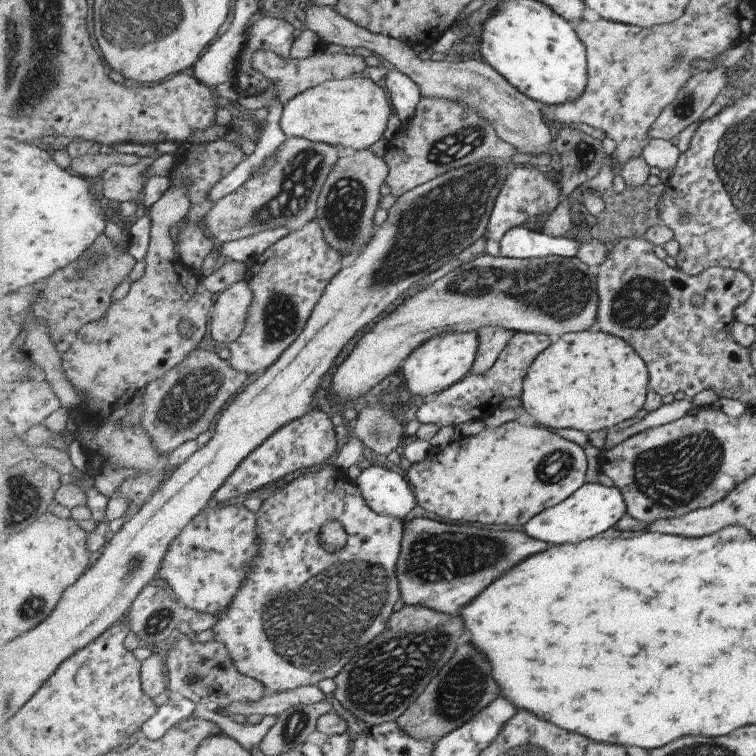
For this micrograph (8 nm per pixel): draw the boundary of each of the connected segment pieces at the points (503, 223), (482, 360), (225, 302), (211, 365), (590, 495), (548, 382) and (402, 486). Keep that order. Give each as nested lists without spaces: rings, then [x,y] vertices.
[[[525,164],[514,167],[496,200],[489,228],[485,232],[486,252],[489,255],[493,257],[501,255],[501,240],[511,228],[522,227],[527,222],[533,222],[541,214],[548,217],[559,206],[559,202],[563,201],[561,199],[561,186],[545,175],[544,168],[537,168],[533,165]]]
[[[488,326],[478,330],[477,334],[481,344],[479,344],[477,360],[470,374],[487,374],[500,358],[509,340],[518,332],[501,328],[501,326]]]
[[[242,280],[218,294],[210,321],[210,334],[217,342],[231,344],[243,334],[253,304],[253,290]]]
[[[197,349],[189,354],[185,362],[144,388],[140,408],[143,428],[159,452],[172,453],[183,442],[197,438],[205,430],[212,430],[224,409],[251,381],[249,374],[235,370],[229,359],[221,359],[217,353]]]
[[[585,483],[561,504],[535,515],[531,522],[525,524],[524,531],[531,538],[542,540],[548,545],[579,544],[603,534],[605,530],[615,526],[627,514],[625,496],[617,485],[609,487],[599,483]]]
[[[596,329],[570,332],[553,341],[541,352],[529,369],[521,398],[525,416],[533,417],[539,426],[555,430],[582,430],[586,434],[599,430],[614,430],[626,420],[637,416],[644,408],[650,391],[650,374],[645,359],[621,337]]]
[[[380,464],[363,469],[354,482],[369,506],[383,516],[403,520],[418,505],[414,487],[399,472]]]

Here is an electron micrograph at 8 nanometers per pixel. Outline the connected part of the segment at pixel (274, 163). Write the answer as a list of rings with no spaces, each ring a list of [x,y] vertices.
[[[286,137],[264,169],[219,199],[205,218],[205,229],[220,244],[255,236],[267,229],[301,230],[316,219],[320,194],[344,150],[301,137]]]

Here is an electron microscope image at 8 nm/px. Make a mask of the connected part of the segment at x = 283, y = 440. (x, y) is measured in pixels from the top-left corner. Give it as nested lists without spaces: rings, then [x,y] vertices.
[[[315,409],[305,413],[301,418],[289,422],[281,430],[277,430],[269,440],[265,440],[255,452],[243,460],[241,466],[217,490],[211,503],[221,504],[221,502],[227,502],[227,500],[233,500],[239,496],[247,496],[249,492],[257,492],[269,484],[275,484],[281,478],[295,474],[295,472],[323,466],[325,462],[329,462],[329,458],[339,448],[337,432],[335,432],[331,417],[332,412]]]

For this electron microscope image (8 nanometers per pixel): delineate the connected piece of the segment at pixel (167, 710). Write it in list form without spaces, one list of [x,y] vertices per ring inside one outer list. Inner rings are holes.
[[[171,693],[169,700],[159,707],[157,714],[144,724],[141,733],[149,740],[161,741],[166,738],[177,721],[193,716],[195,708],[197,704],[193,700],[179,693]]]

